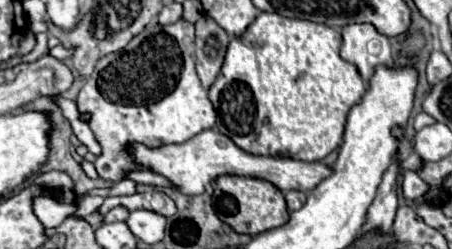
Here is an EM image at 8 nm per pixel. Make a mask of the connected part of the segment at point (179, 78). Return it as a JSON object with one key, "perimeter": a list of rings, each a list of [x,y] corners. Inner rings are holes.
{"perimeter":[[[185,20],[177,24],[159,26],[149,24],[141,34],[137,34],[123,50],[103,56],[93,74],[87,78],[85,86],[77,98],[79,112],[89,114],[89,128],[101,146],[101,154],[95,160],[95,168],[103,180],[117,182],[123,180],[133,170],[145,170],[135,156],[129,152],[133,144],[143,144],[147,148],[159,148],[167,144],[183,144],[197,136],[199,132],[213,128],[217,122],[217,112],[201,88],[195,72],[195,28]]]}

